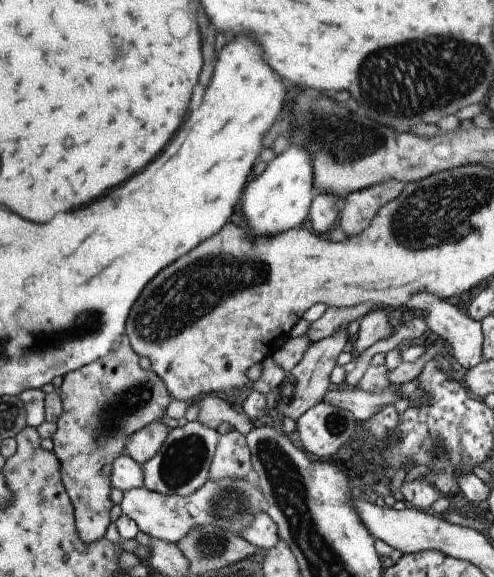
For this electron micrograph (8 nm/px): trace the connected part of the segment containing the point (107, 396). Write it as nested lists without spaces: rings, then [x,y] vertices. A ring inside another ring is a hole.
[[[125,333],[105,359],[63,377],[65,415],[61,415],[57,433],[51,437],[53,453],[63,463],[63,479],[77,507],[77,529],[87,543],[99,543],[107,535],[113,509],[111,491],[115,487],[111,475],[117,459],[127,453],[129,441],[139,429],[157,423],[165,415],[173,399],[165,379],[153,369],[145,371],[139,365],[139,357],[131,337]]]

